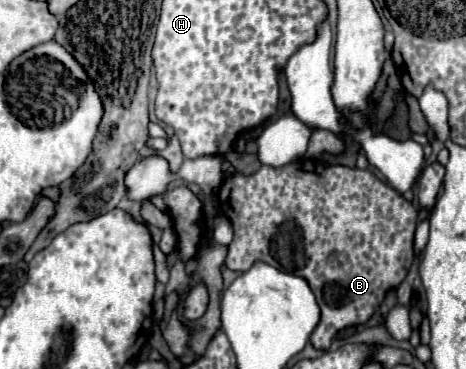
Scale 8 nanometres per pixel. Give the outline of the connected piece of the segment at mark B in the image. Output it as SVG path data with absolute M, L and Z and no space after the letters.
M298 160L294 164L286 164L286 166L280 166L280 168L274 168L274 166L260 166L254 174L250 176L244 176L244 174L234 174L230 178L226 178L220 186L220 206L222 206L222 212L226 214L226 218L230 220L232 228L234 228L234 240L230 242L228 246L228 258L226 258L226 266L230 270L238 270L238 272L246 272L254 262L262 260L282 272L290 272L290 274L298 274L302 278L308 280L314 296L316 296L316 302L322 310L322 318L320 318L320 324L316 326L316 330L312 332L310 336L310 342L314 348L320 348L320 350L326 350L332 342L332 338L336 336L336 332L340 332L342 328L348 328L348 326L360 326L360 324L366 324L376 308L384 302L386 294L392 290L392 288L398 288L402 284L402 280L406 278L408 274L408 258L410 258L410 266L412 266L412 260L414 260L414 252L412 252L412 240L414 240L414 230L416 230L416 222L418 222L418 210L412 206L412 202L408 202L398 190L394 190L392 186L384 184L382 180L378 180L370 170L360 170L360 168L350 168L350 166L320 166L320 174L316 172L314 168L314 162L306 162L306 160Z

